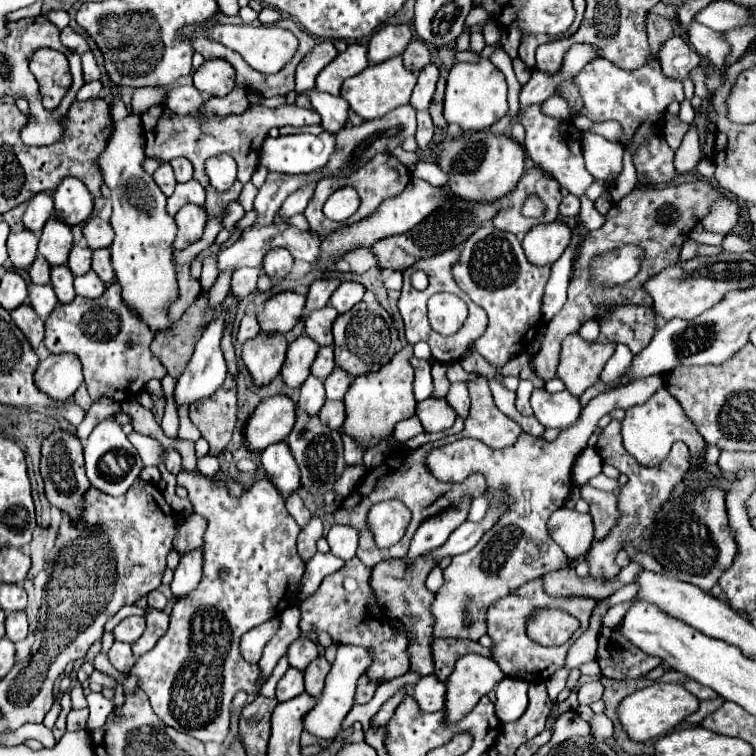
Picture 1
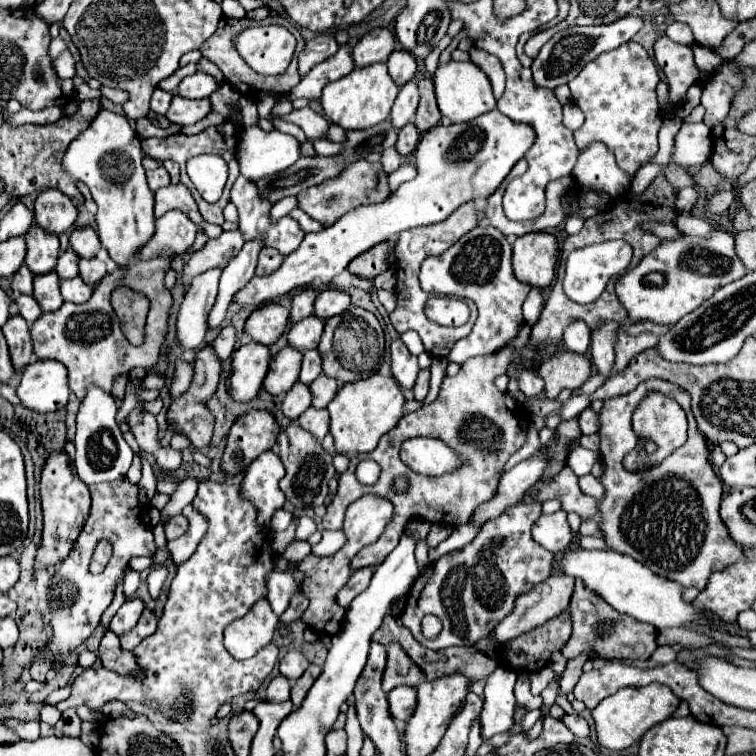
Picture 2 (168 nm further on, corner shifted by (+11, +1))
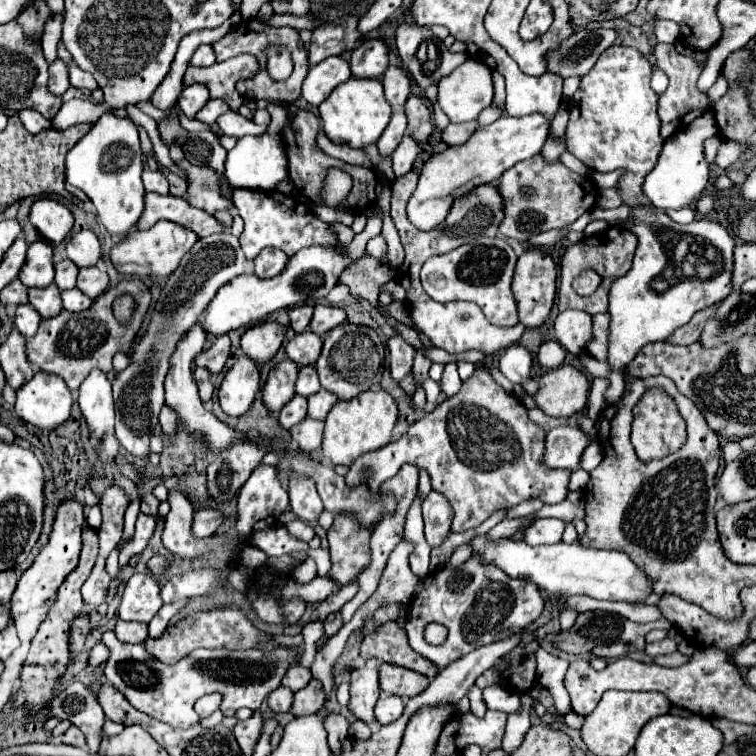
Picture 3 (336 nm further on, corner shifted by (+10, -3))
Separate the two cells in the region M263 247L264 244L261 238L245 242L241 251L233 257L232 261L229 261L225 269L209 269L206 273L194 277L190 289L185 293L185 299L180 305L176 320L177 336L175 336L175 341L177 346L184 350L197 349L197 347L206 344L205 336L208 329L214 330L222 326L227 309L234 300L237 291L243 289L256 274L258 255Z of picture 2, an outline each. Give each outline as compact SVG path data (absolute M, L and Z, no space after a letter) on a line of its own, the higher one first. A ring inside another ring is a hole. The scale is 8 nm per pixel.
M263 240L245 242L241 251L225 266L218 280L218 295L213 310L209 313L209 328L222 326L227 309L237 291L243 289L256 274L258 255L264 247Z
M214 268L194 277L190 289L185 293L175 325L175 341L181 349L197 349L206 344L205 336L210 329L209 313L216 302L221 272L219 268Z

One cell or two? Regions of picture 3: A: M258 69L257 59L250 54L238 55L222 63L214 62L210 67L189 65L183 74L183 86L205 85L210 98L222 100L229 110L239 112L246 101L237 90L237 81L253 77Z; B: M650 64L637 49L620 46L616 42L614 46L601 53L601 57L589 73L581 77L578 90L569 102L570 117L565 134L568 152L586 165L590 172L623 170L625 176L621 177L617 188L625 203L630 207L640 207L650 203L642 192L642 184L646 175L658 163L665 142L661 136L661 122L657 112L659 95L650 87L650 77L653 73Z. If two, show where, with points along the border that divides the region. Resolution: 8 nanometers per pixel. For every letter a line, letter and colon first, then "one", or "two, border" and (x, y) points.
A: one
B: one

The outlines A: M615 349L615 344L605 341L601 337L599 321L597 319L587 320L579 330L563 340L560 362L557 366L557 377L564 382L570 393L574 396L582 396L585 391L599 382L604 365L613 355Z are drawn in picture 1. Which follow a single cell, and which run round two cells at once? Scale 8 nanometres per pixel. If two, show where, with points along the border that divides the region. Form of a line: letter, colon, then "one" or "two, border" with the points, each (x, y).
A: two, border (576, 331), (587, 341), (601, 338)

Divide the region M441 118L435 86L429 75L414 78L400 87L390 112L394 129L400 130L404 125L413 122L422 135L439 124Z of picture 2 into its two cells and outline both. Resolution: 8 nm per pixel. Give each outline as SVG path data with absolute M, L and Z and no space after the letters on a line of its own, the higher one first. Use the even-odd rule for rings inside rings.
M428 75L416 78L416 83L418 85L420 98L417 112L412 122L422 135L439 124L442 116L437 106L435 86L431 77Z
M416 78L408 81L397 94L390 112L390 120L394 129L400 130L404 125L412 123L419 104L419 90Z

